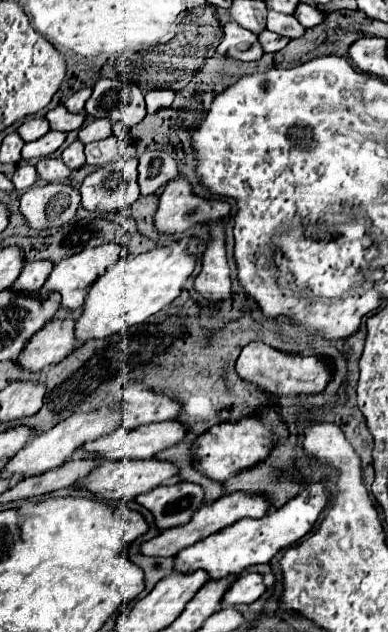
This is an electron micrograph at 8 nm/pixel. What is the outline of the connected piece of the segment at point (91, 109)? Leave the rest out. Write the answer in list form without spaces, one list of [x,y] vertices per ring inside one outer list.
[[[100,79],[96,83],[90,99],[86,101],[84,111],[86,111],[86,115],[90,115],[94,119],[104,117],[104,119],[110,119],[110,121],[120,121],[130,129],[130,127],[138,125],[146,117],[144,93],[136,85],[124,85],[120,79]]]

